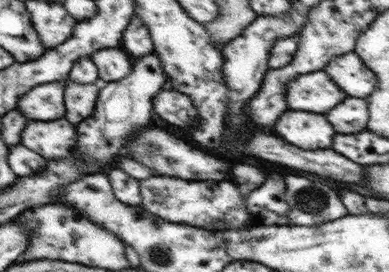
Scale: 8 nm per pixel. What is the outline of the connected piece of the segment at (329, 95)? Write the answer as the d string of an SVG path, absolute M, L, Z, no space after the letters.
M324 71L303 73L286 84L286 101L294 111L326 113L346 97L348 94L332 83Z

